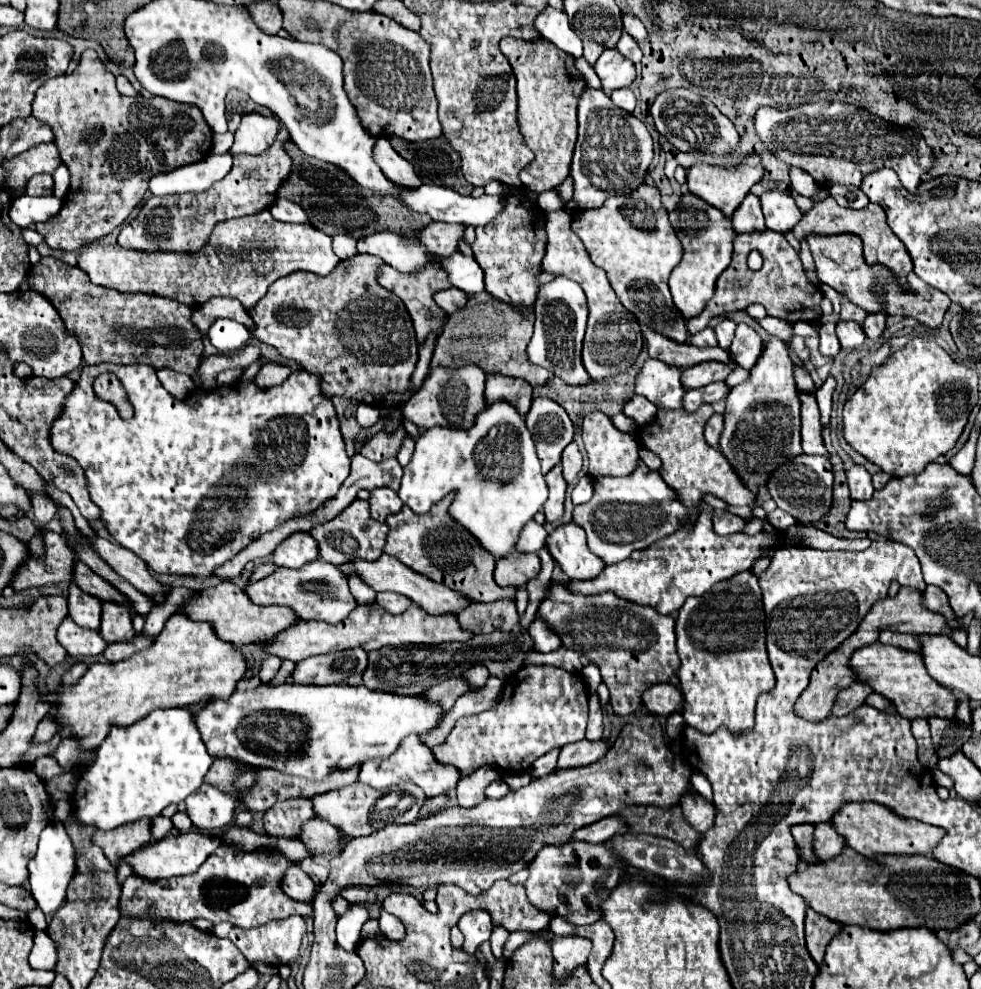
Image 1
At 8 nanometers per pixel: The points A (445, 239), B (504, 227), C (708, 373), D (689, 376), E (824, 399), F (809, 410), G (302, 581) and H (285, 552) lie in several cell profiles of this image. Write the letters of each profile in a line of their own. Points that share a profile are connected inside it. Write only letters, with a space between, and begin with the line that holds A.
A
B
C D
E
F
G
H

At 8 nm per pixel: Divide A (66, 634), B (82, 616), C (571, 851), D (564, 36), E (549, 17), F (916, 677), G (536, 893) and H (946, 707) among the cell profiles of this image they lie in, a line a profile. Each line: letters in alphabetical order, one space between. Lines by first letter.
A
B
C G
D E
F H

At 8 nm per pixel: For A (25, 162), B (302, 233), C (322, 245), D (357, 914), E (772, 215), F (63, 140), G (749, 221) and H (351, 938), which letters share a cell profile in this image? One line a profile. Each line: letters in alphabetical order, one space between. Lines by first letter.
A
B C
D H
E
F
G

